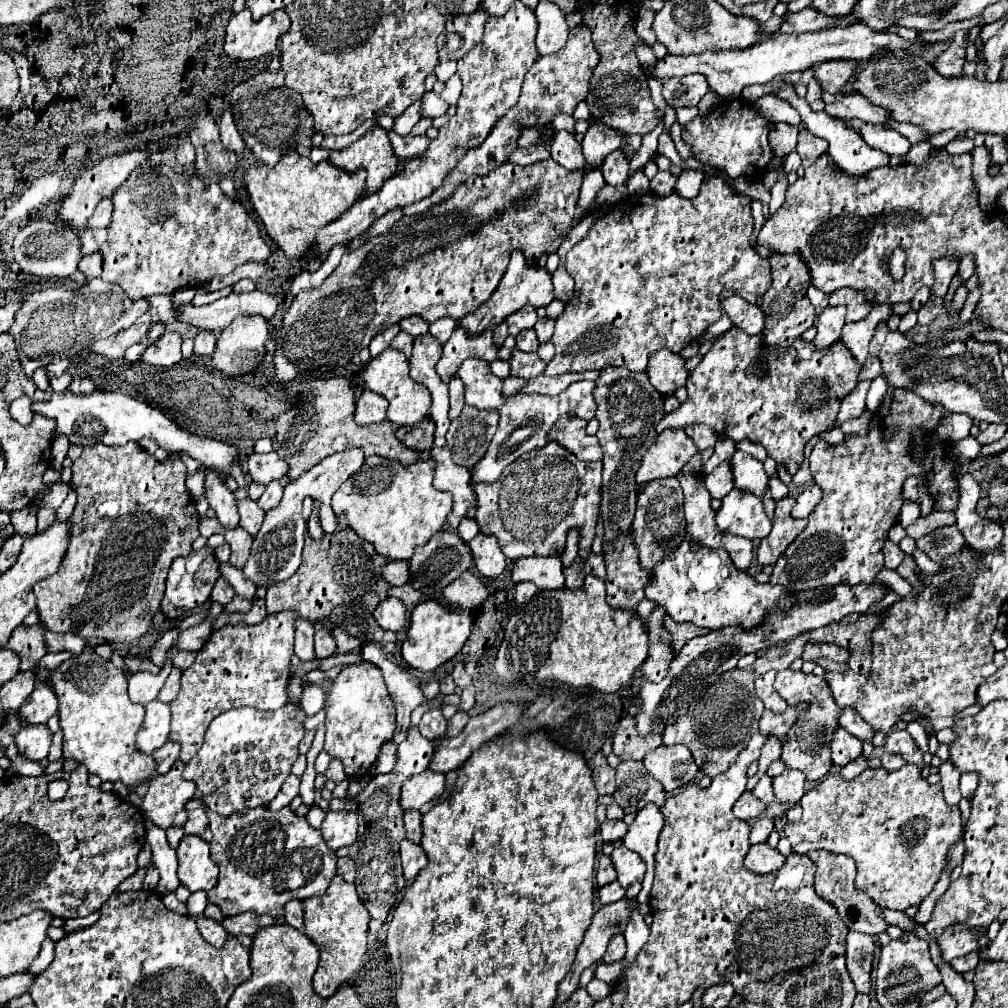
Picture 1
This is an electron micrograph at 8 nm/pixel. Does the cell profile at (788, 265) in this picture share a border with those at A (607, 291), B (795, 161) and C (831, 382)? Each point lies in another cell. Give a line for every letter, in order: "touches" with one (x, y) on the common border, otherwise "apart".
A: touches (770, 278)
B: apart
C: touches (777, 346)

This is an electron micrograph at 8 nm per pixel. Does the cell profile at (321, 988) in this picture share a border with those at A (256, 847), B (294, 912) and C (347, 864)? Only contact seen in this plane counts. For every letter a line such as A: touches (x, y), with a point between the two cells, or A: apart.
A: touches (324, 892)
B: touches (303, 915)
C: touches (343, 879)

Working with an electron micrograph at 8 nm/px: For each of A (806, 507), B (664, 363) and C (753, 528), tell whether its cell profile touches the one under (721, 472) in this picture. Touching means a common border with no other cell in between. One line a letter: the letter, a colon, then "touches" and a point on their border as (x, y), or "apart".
A: apart
B: apart
C: touches (728, 493)

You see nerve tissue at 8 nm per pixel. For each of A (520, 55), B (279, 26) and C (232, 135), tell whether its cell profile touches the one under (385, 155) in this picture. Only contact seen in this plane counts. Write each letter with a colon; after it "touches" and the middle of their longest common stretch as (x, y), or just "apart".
A: touches (384, 182)
B: apart
C: apart

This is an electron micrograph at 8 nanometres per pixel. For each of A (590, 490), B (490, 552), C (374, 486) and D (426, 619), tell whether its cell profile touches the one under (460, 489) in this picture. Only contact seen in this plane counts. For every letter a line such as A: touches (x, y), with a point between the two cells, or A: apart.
A: touches (475, 499)
B: apart
C: touches (435, 487)
D: apart

